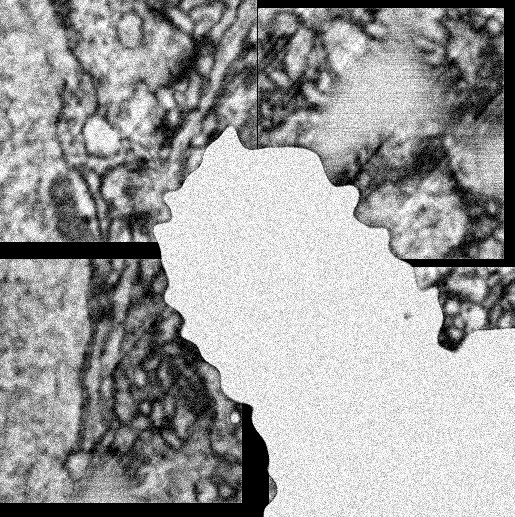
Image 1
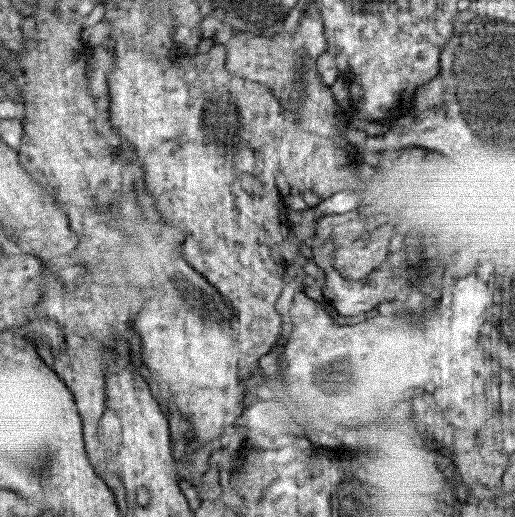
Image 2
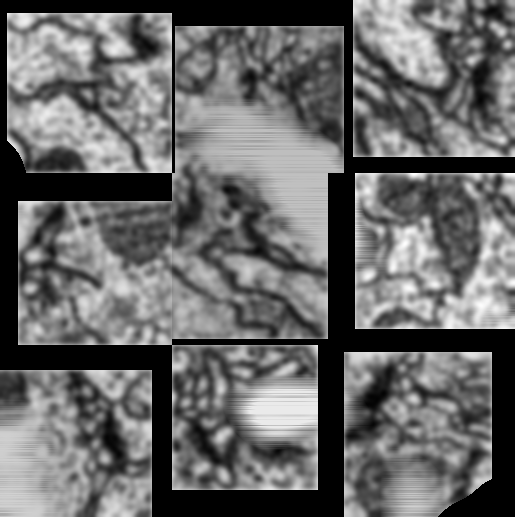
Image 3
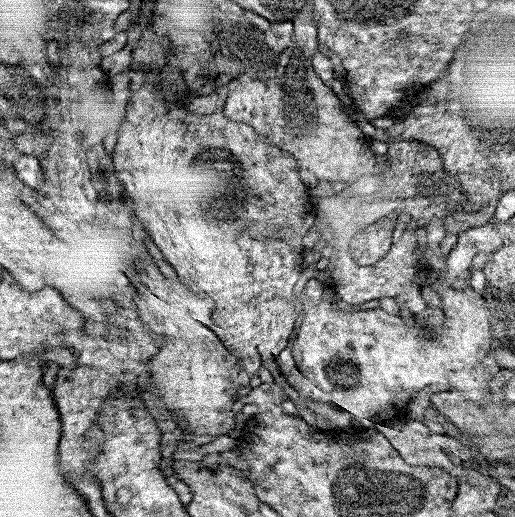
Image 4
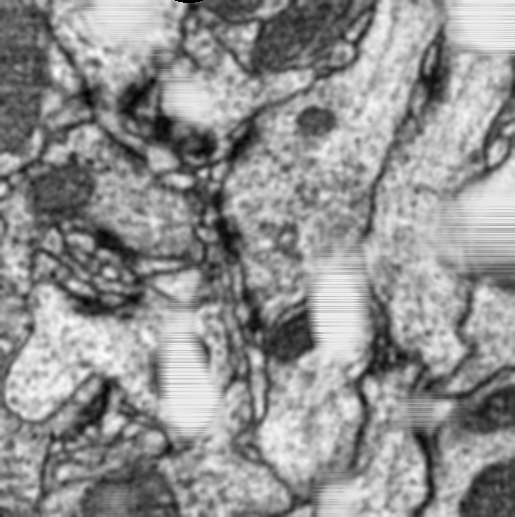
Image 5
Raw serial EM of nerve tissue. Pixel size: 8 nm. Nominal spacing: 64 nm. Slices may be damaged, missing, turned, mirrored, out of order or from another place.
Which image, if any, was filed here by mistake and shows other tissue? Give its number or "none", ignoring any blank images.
1

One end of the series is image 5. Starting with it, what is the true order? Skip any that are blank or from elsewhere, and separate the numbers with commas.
5, 2, 4, 3

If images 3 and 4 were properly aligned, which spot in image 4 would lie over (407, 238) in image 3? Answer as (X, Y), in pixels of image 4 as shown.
(254, 90)

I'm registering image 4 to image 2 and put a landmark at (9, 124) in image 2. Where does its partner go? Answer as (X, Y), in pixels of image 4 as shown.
(26, 160)

